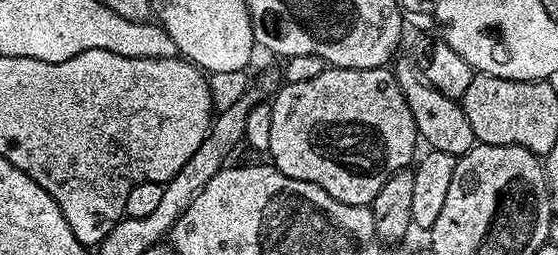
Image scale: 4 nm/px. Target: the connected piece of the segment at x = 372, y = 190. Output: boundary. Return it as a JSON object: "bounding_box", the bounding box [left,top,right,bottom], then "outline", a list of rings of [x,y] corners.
{"bounding_box":[267,67,418,206],"outline":[[[326,67],[322,75],[307,83],[281,84],[270,104],[272,118],[267,156],[271,164],[282,171],[282,175],[290,175],[290,179],[302,179],[322,187],[322,191],[326,191],[326,195],[334,195],[338,203],[371,206],[374,195],[382,191],[382,183],[386,183],[386,179],[399,169],[409,168],[417,156],[418,134],[414,115],[410,115],[410,107],[406,107],[406,99],[391,68]]]}

